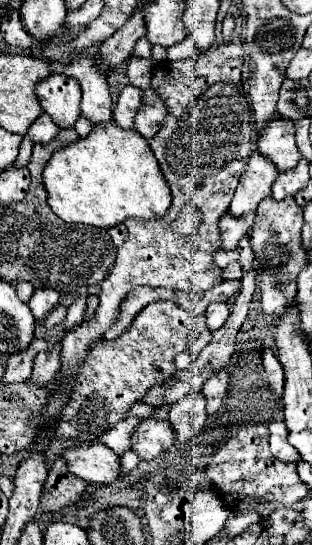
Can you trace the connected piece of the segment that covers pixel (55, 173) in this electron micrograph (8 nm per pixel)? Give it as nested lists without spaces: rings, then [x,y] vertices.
[[[116,122],[96,124],[86,138],[56,150],[42,172],[48,204],[64,222],[112,228],[126,218],[164,216],[172,198],[148,142],[136,130],[124,130]]]

